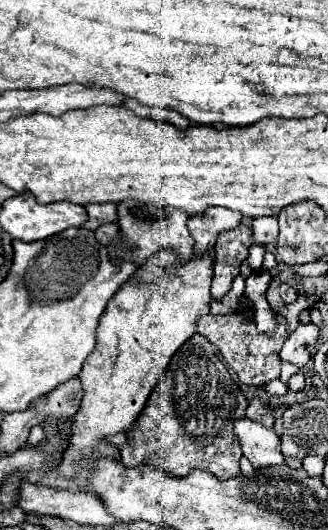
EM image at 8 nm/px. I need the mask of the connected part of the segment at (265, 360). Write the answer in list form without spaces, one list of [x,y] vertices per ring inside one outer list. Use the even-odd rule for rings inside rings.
[[[240,311],[228,313],[228,315],[206,315],[202,319],[198,319],[198,333],[204,335],[212,345],[218,347],[220,355],[226,359],[226,363],[236,371],[236,375],[240,377],[242,383],[246,385],[266,385],[272,379],[280,377],[280,349],[282,343],[288,339],[288,325],[286,319],[282,315],[276,313],[278,319],[278,327],[274,327],[268,333],[260,333],[256,329],[254,317],[246,317]]]

